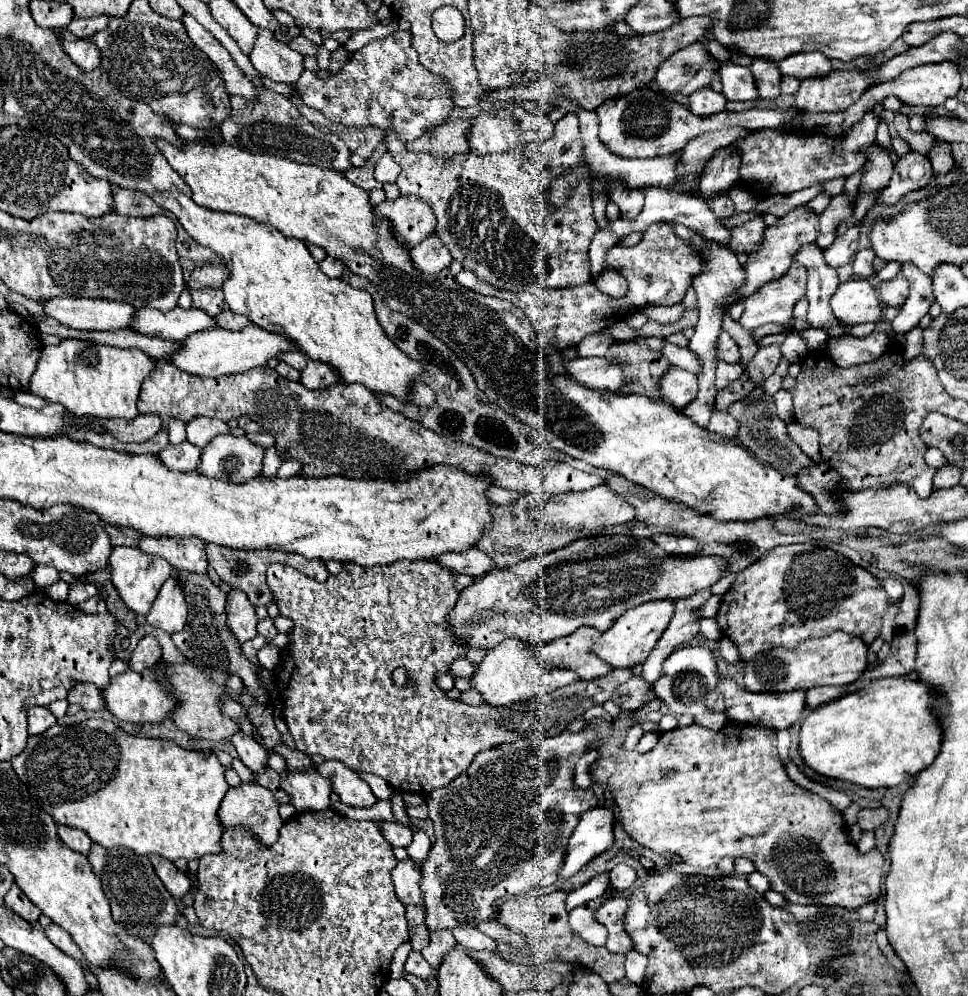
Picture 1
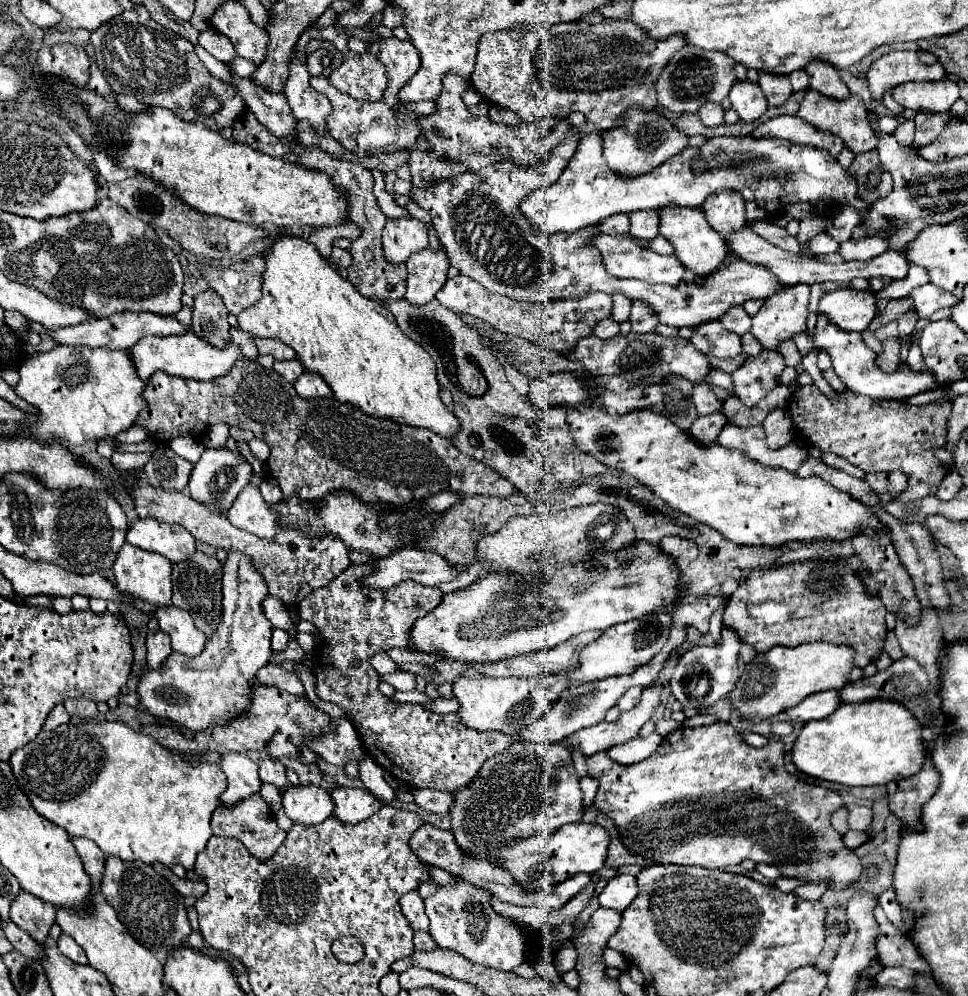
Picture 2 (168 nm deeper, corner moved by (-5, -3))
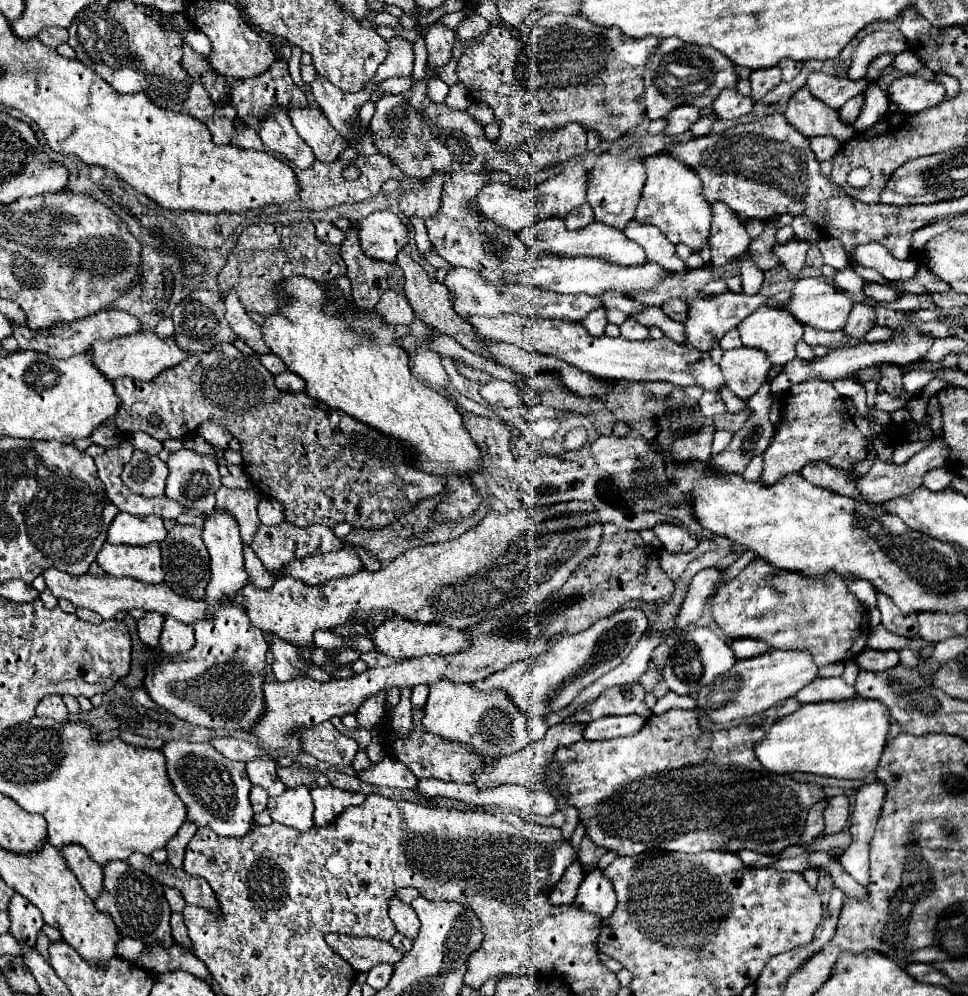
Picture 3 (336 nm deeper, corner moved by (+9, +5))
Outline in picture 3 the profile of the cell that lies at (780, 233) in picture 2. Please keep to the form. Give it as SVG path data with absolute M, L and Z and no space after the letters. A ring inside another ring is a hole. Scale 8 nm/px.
M792 238L786 244L776 244L774 246L774 254L784 262L784 266L796 274L802 266L804 266L804 258L806 258L806 250L812 246L814 242L810 240L800 240L800 238Z

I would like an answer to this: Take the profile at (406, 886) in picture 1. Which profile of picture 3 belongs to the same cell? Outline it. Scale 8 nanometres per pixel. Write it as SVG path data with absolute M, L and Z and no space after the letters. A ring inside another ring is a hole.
M392 896L392 900L388 900L388 906L390 906L390 918L396 930L408 938L416 938L420 930L420 920L412 910L412 906L404 904L398 896Z

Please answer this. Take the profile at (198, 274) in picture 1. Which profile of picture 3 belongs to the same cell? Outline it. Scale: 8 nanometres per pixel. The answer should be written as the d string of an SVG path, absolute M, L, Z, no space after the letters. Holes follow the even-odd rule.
M308 220L294 222L290 226L282 226L282 224L254 224L254 226L244 228L244 232L238 238L238 244L228 254L226 266L216 276L216 284L218 284L218 292L220 292L222 298L226 298L228 292L236 292L240 302L242 302L242 306L248 312L264 316L264 314L276 312L276 308L278 308L278 294L274 292L276 284L282 282L284 278L296 276L296 274L308 276L308 278L318 280L318 282L332 282L332 284L334 284L336 276L346 274L346 266L340 260L340 246L332 246L332 244L326 244L326 242L318 240L316 234L314 234L314 224L308 222Z

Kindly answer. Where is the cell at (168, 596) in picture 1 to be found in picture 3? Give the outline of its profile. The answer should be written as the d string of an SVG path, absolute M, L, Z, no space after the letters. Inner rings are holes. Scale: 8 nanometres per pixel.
M164 616L164 630L160 636L160 650L166 654L188 652L194 644L194 630L190 624L178 622L172 616Z

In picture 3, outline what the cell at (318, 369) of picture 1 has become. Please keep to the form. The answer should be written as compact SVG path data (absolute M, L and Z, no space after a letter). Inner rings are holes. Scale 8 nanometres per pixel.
M282 372L276 376L276 388L282 392L300 392L304 390L304 380L294 372Z

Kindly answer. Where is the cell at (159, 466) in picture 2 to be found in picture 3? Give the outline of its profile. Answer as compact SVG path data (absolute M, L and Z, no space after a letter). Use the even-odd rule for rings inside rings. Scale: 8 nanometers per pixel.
M134 450L134 456L124 466L122 480L136 494L164 496L168 480L168 464L154 454Z

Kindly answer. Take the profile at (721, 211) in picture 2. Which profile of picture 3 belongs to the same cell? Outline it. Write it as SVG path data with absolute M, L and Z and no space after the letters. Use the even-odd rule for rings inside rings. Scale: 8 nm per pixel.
M712 202L712 230L710 230L710 256L714 266L724 266L730 258L746 252L750 236L746 234L736 212L726 202Z

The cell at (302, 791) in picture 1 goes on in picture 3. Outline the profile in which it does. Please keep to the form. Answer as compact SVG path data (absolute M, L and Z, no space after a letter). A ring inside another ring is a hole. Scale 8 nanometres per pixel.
M308 786L286 790L282 796L268 798L268 812L274 822L306 832L314 826L312 796Z

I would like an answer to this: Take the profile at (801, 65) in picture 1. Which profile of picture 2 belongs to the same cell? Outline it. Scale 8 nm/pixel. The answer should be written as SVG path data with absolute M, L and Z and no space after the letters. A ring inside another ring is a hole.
M814 60L804 68L810 76L810 88L816 92L822 92L828 98L836 98L836 100L846 100L850 96L848 86L842 82L842 78L838 76L838 70L832 68L826 62Z

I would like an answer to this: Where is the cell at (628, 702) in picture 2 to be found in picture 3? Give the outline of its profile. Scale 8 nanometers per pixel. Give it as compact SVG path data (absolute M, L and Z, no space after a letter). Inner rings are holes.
M620 684L616 688L604 690L596 702L592 702L582 712L574 712L564 722L580 722L588 724L602 716L620 716L620 714L638 714L642 718L650 718L652 711L646 708L646 692L640 684Z

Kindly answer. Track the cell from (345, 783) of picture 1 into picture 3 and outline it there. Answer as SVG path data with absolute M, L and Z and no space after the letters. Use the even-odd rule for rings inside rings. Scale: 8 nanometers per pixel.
M334 786L326 788L312 788L312 800L314 800L314 824L326 826L330 824L344 808L348 806L360 806L364 802L364 794L340 790Z

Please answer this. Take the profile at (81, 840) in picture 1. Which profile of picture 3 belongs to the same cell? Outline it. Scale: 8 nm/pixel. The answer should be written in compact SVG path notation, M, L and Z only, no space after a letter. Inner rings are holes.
M68 844L62 848L62 854L68 862L68 868L76 874L78 882L82 884L82 888L86 890L86 894L94 900L100 894L102 888L102 868L100 864L96 864L92 860L92 856L88 856L88 850L84 850L78 844Z

